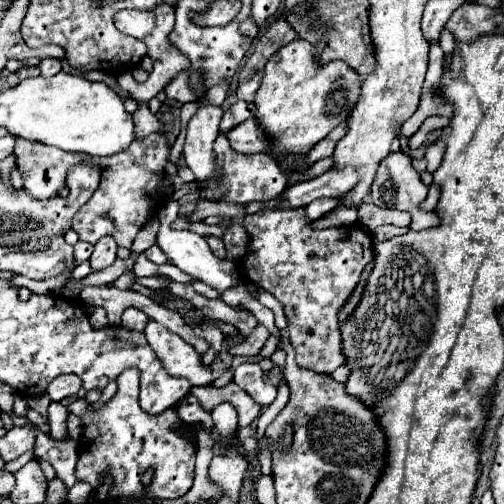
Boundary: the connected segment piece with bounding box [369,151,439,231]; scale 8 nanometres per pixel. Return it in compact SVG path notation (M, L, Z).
M403 151L397 153L389 153L387 159L383 159L383 163L379 163L375 181L371 185L371 201L379 207L389 207L389 209L401 209L401 211L409 211L413 221L411 221L411 229L421 231L421 229L429 229L433 225L439 223L435 213L425 213L421 209L417 209L417 205L427 197L427 185L421 181L421 175L417 169L411 167L411 157Z

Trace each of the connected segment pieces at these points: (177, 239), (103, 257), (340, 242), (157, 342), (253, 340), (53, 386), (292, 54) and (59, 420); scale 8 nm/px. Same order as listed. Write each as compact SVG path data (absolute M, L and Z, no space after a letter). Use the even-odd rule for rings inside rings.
M169 199L166 202L176 203L176 205L168 204L169 206L165 206L164 209L158 213L160 228L159 233L157 233L157 245L167 253L169 263L175 265L175 267L179 267L179 269L185 271L187 275L191 275L191 277L195 277L195 279L201 279L203 283L207 283L209 287L213 287L213 289L219 291L219 293L225 293L225 291L237 287L237 285L239 285L239 277L237 277L239 271L237 271L235 263L229 261L229 259L217 259L217 257L211 253L207 241L205 241L201 235L197 235L197 233L193 233L193 231L175 231L175 229L171 229L172 222L178 218L181 206L178 201L175 200Z
M105 235L103 239L99 239L95 243L95 251L91 255L91 269L93 271L99 271L99 269L105 269L109 267L117 257L117 243L111 235Z
M269 209L247 215L249 249L239 271L247 281L273 293L285 307L297 365L317 373L333 373L343 365L337 311L355 289L363 267L373 261L373 237L359 225L335 231L311 229L309 223L303 209Z
M147 323L145 331L149 345L157 353L165 371L173 377L183 377L199 387L209 387L213 381L211 365L201 365L195 349L179 335L169 333L159 323Z
M259 325L249 337L245 337L245 343L237 343L235 347L231 347L229 353L231 355L251 355L253 357L253 355L257 355L261 351L267 337L269 337L269 331L263 325Z
M59 375L49 383L47 395L51 397L51 401L63 401L67 397L75 397L79 387L81 387L79 375Z
M295 39L287 45L283 45L271 59L267 61L263 69L263 79L261 87L255 95L255 105L257 105L257 119L261 121L265 133L273 139L273 157L283 157L289 153L295 155L305 155L309 147L313 147L317 141L321 141L329 131L333 131L339 123L347 119L347 115L353 111L361 87L363 87L363 77L347 67L343 61L331 61L325 65L319 65L317 53L323 49L323 41L319 43L307 43L305 39Z
M51 403L49 405L49 425L51 425L51 437L57 441L69 441L67 435L67 407L61 403Z

